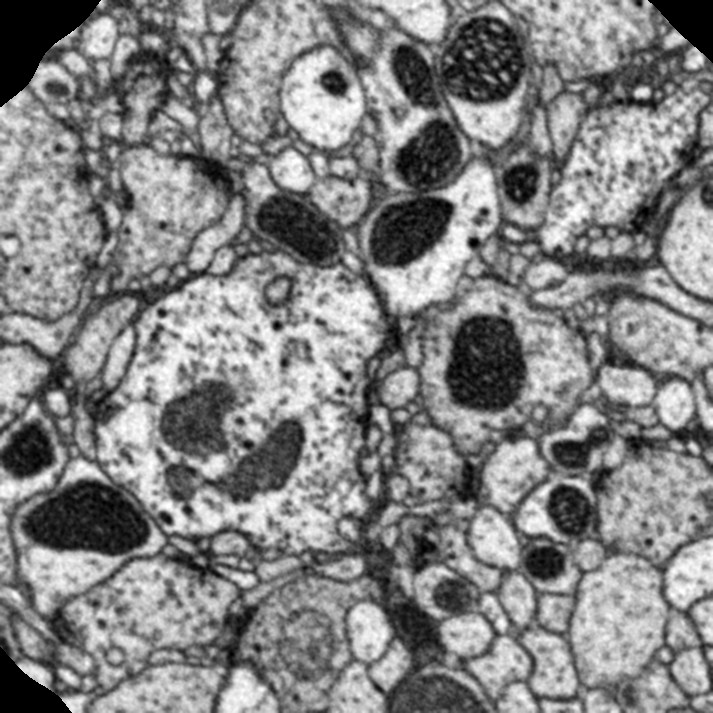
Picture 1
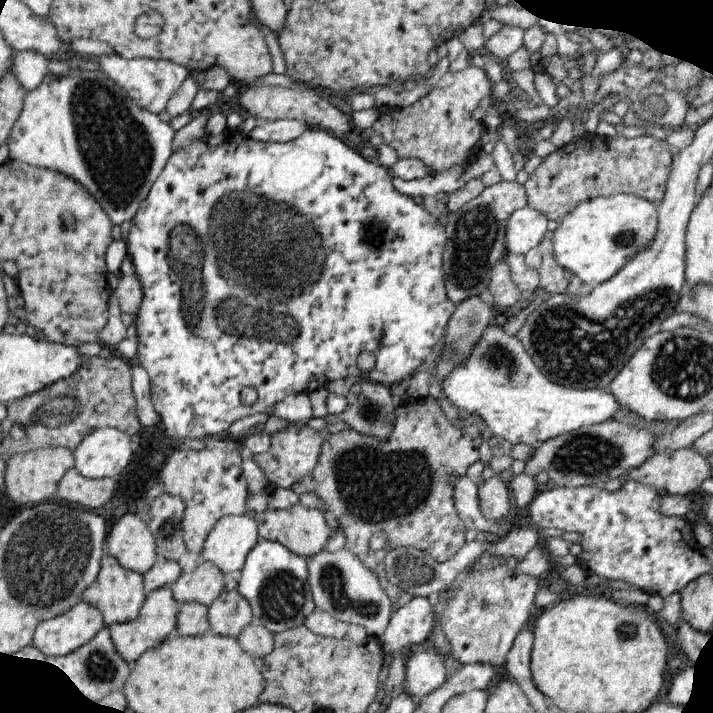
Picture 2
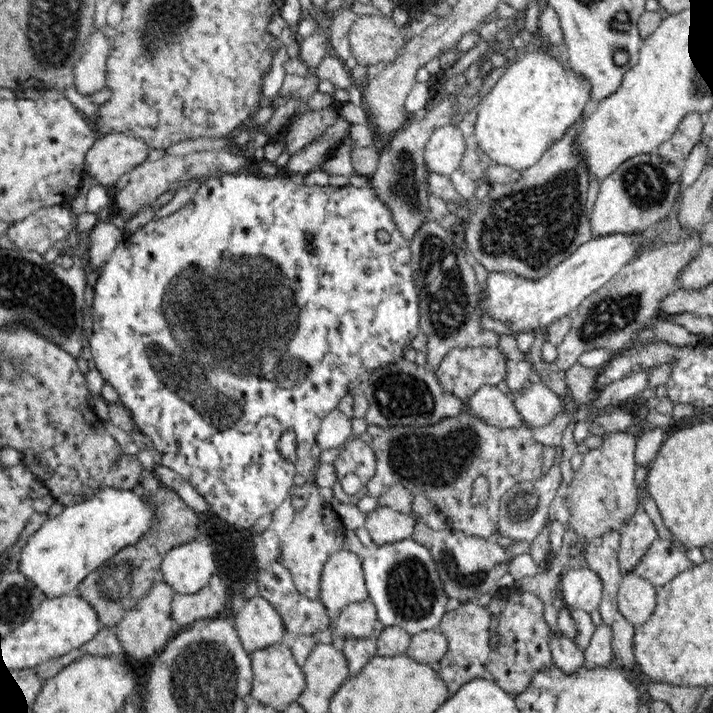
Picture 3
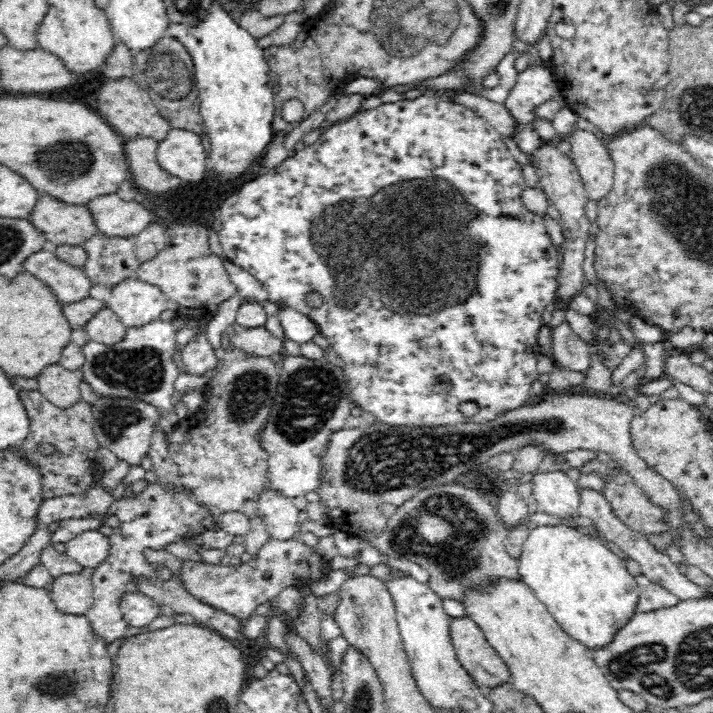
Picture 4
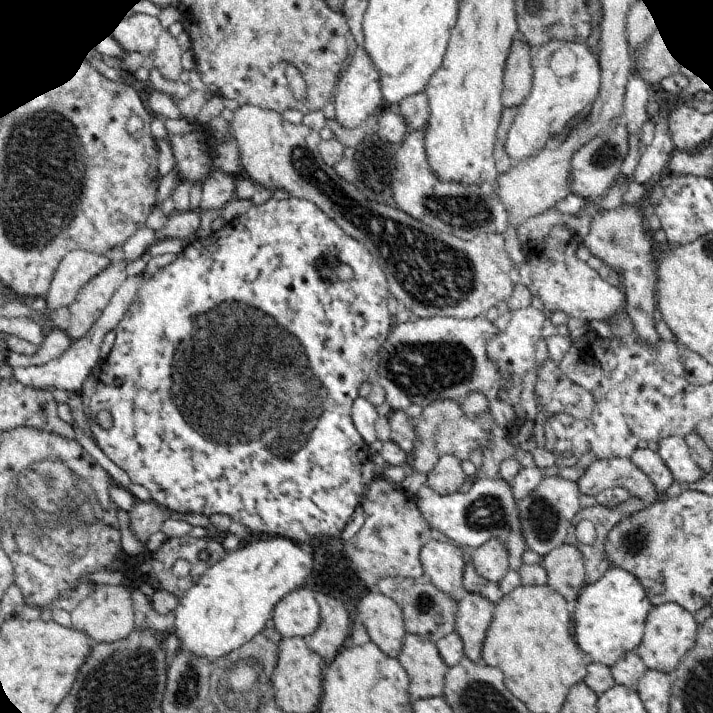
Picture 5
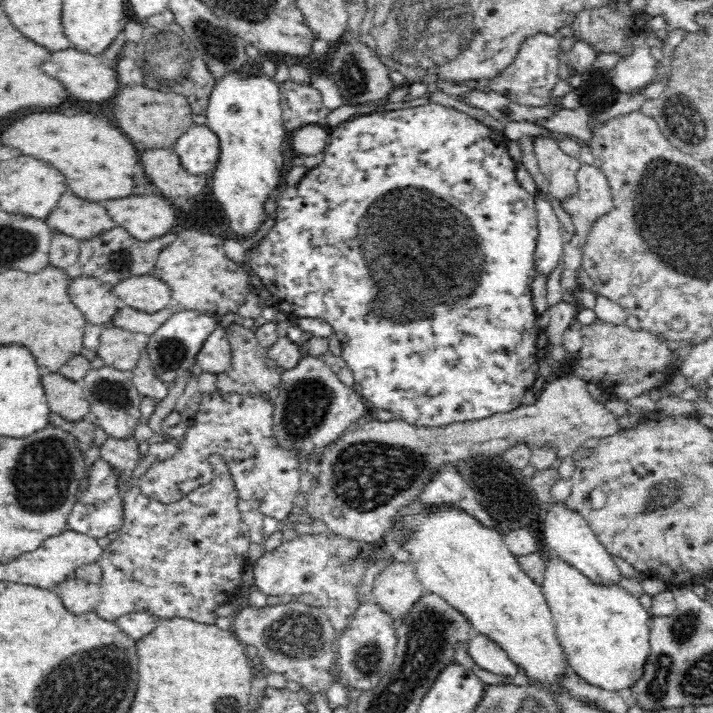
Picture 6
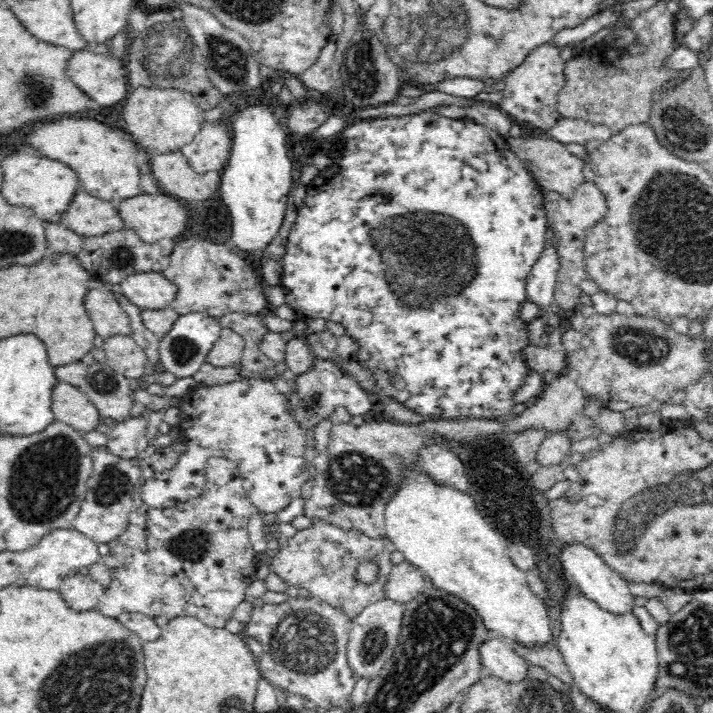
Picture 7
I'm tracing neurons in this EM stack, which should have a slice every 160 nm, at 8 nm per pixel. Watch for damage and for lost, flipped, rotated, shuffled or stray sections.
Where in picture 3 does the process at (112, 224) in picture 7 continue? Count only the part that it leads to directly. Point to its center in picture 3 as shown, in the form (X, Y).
(278, 680)

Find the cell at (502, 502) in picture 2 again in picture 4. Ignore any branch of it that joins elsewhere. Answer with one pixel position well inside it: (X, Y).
(277, 511)

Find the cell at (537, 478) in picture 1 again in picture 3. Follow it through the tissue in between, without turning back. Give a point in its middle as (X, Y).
(386, 524)

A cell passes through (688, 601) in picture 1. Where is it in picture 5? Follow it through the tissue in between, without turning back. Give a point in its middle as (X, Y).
(609, 615)

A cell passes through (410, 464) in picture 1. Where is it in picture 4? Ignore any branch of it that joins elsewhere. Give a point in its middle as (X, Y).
(258, 342)

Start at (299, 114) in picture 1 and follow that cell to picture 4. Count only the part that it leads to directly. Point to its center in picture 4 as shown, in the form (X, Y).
(590, 593)

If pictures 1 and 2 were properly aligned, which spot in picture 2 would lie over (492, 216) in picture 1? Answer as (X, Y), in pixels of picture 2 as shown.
(535, 436)

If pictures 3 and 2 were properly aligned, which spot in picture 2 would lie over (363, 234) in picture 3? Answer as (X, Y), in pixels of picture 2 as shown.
(427, 256)

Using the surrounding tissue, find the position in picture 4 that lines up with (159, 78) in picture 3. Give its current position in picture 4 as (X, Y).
(663, 206)

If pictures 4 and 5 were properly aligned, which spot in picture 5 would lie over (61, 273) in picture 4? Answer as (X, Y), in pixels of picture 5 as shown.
(471, 642)

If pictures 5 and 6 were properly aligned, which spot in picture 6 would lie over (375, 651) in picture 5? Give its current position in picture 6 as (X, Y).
(112, 192)

